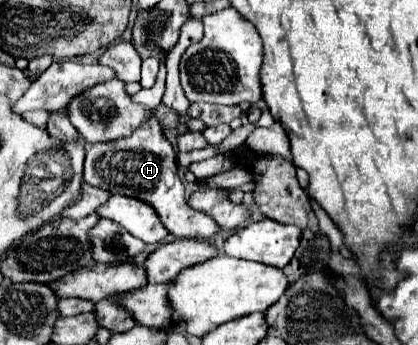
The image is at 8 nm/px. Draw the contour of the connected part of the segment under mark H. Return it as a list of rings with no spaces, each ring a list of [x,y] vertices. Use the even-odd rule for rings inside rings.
[[[161,63],[157,83],[151,89],[141,89],[139,93],[133,95],[133,103],[143,105],[149,109],[149,121],[145,125],[139,125],[129,137],[121,137],[117,141],[107,141],[107,143],[97,143],[87,147],[87,157],[85,157],[85,169],[83,169],[83,181],[101,187],[109,193],[121,193],[127,197],[135,197],[139,201],[145,201],[155,209],[155,213],[161,217],[161,223],[169,233],[175,237],[211,237],[219,231],[215,221],[207,217],[205,213],[193,211],[187,201],[185,201],[185,189],[183,183],[177,175],[177,163],[175,163],[175,149],[163,135],[159,121],[153,117],[155,107],[161,103],[165,91],[165,65]]]

